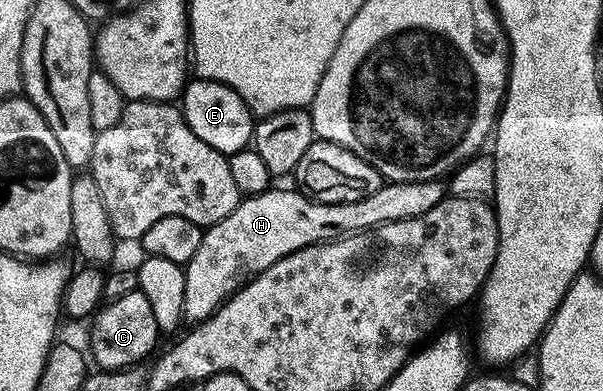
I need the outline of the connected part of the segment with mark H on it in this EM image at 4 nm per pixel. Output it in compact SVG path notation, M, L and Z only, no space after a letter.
M440 181L390 183L384 185L373 197L349 204L321 204L311 200L302 191L278 188L246 197L231 216L204 231L200 249L185 265L186 323L191 326L206 324L227 303L230 296L239 290L240 281L271 269L293 253L313 245L331 243L356 232L370 231L393 221L424 216L446 199L447 192L443 186Z

